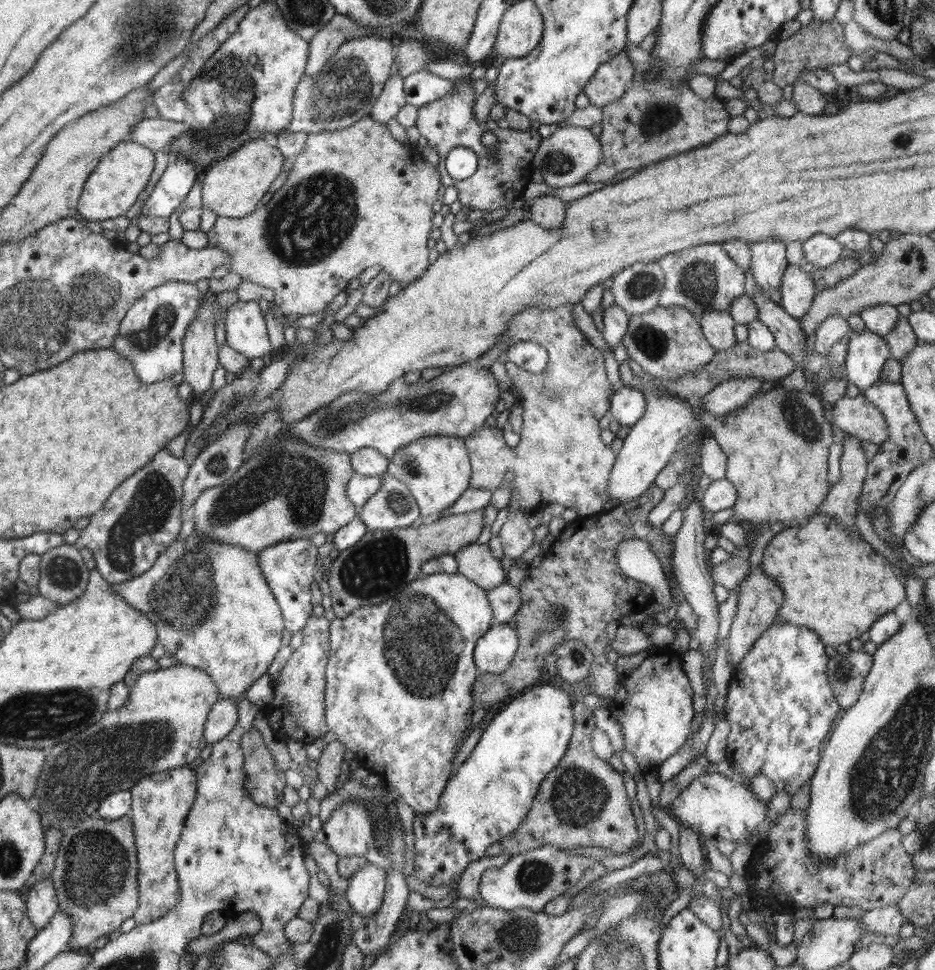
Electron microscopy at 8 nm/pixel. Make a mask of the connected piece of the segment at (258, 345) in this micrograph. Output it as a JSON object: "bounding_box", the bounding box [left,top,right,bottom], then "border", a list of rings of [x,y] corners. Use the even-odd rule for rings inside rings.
{"bounding_box":[225,301,272,358],"border":[[[237,301],[227,309],[225,319],[225,343],[247,356],[253,358],[267,358],[272,345],[267,333],[267,324],[258,301]]]}

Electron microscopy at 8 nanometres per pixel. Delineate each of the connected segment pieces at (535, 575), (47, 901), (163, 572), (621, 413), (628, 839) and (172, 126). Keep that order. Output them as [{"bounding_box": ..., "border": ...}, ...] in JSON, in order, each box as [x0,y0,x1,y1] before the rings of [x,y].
[{"bounding_box":[473,484,673,713],"border":[[[652,484],[644,496],[632,502],[621,504],[600,514],[581,516],[566,524],[558,538],[549,539],[547,550],[538,568],[528,568],[528,578],[517,586],[522,602],[512,619],[517,632],[519,645],[512,662],[500,674],[481,671],[473,684],[474,713],[480,708],[490,708],[518,696],[518,692],[538,685],[542,680],[544,657],[565,640],[581,640],[592,651],[586,691],[599,697],[613,698],[621,685],[622,675],[616,672],[615,665],[605,657],[608,646],[606,626],[621,617],[639,613],[655,601],[654,592],[648,584],[634,581],[621,573],[616,565],[616,546],[626,539],[642,539],[649,544],[653,553],[662,562],[664,573],[671,574],[673,538],[662,528],[648,528],[647,514],[664,498],[665,492]]]},{"bounding_box":[26,878,58,932],"border":[[[50,878],[31,885],[26,898],[27,913],[36,932],[44,930],[58,911],[56,889]]]},{"bounding_box":[111,530,283,700],"border":[[[195,530],[186,539],[178,536],[158,555],[156,564],[149,571],[132,580],[111,584],[111,589],[154,624],[157,641],[164,646],[166,656],[173,656],[178,664],[207,672],[217,686],[219,698],[237,700],[255,680],[267,673],[283,645],[283,614],[274,593],[262,578],[258,560],[258,555],[253,552],[216,542]]]},{"bounding_box":[608,387,645,427],"border":[[[622,387],[610,399],[608,412],[622,427],[634,427],[645,411],[645,396],[642,391]]]},{"bounding_box":[485,701,638,856],"border":[[[578,701],[573,703],[572,716],[574,726],[568,748],[558,766],[540,783],[526,818],[512,835],[488,847],[485,856],[498,856],[503,852],[514,856],[550,845],[564,849],[598,846],[608,855],[614,855],[631,852],[636,844],[638,829],[622,773],[592,750],[590,740],[596,727],[593,712]]]},{"bounding_box":[130,118,190,152],"border":[[[144,118],[133,126],[130,140],[156,152],[173,144],[186,131],[190,130],[188,120],[176,122],[165,118]]]}]

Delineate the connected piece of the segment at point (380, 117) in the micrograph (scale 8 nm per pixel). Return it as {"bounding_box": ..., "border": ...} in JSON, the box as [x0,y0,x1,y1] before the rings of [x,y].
{"bounding_box":[369,74,406,124],"border":[[[400,74],[390,75],[369,114],[376,122],[386,124],[400,112],[400,109],[406,103],[403,76]]]}

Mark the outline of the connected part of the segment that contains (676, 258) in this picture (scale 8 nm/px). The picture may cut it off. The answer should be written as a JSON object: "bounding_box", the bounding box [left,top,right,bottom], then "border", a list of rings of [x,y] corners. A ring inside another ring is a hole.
{"bounding_box":[656,244,745,320],"border":[[[702,244],[667,254],[656,262],[665,274],[659,305],[687,308],[696,320],[699,320],[703,312],[710,312],[710,308],[729,313],[733,300],[745,294],[745,271],[728,256],[721,244]]]}

